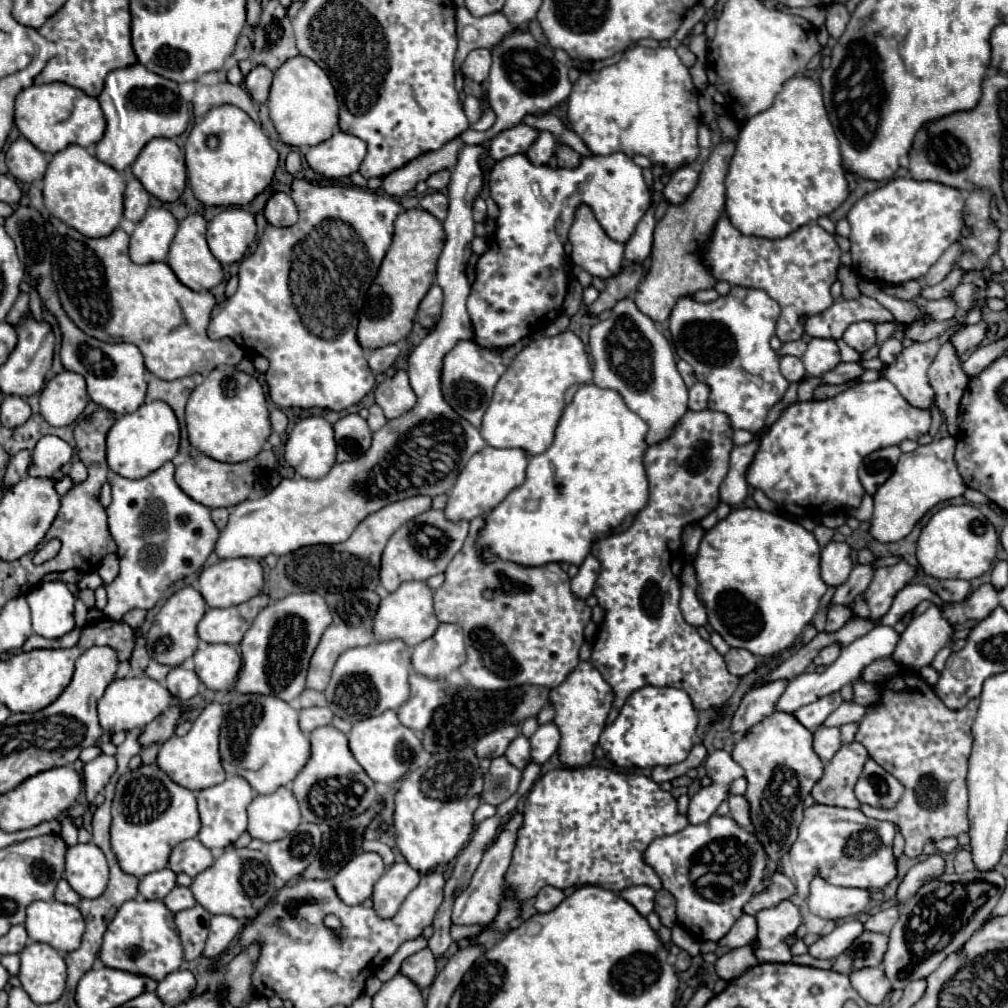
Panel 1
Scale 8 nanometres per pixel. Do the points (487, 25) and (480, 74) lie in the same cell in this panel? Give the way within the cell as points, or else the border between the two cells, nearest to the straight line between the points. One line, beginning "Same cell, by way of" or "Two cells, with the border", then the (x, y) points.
Two cells, with the border (461, 73), (462, 64), (464, 63), (464, 60), (468, 57), (468, 54), (470, 54), (470, 52), (473, 52), (474, 50), (480, 48), (490, 49)

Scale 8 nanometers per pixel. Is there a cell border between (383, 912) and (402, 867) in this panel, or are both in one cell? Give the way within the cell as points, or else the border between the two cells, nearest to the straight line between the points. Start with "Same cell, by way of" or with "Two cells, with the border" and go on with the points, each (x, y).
Same cell, by way of (381, 893)

